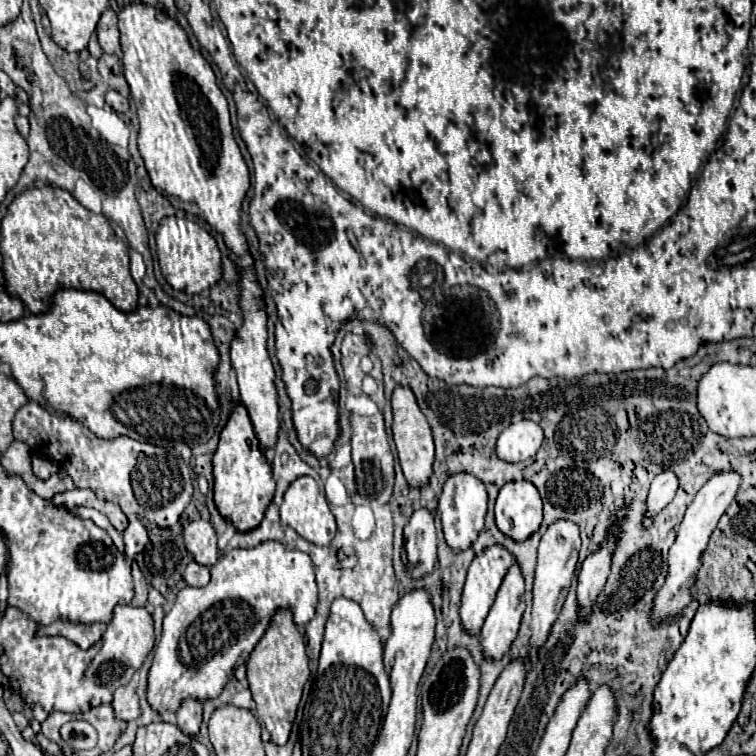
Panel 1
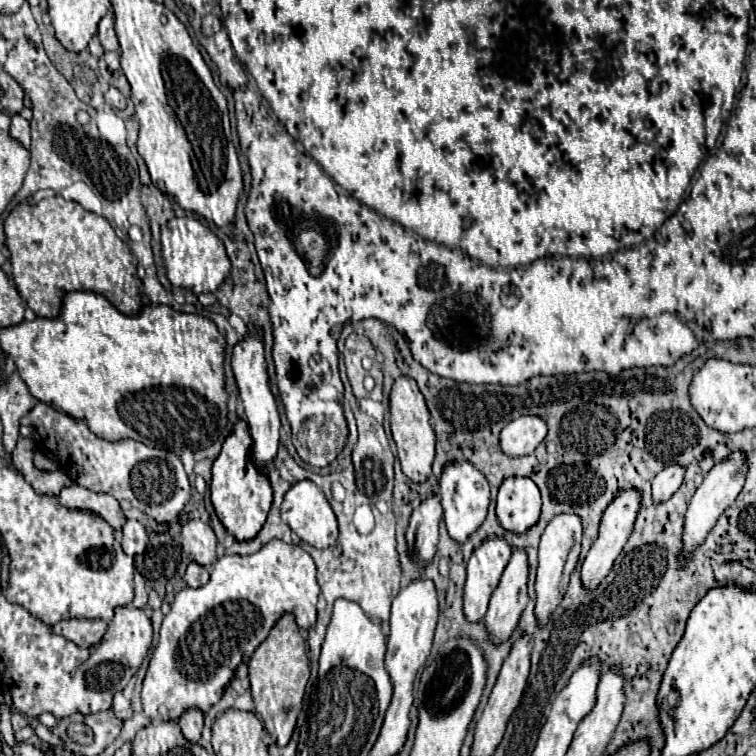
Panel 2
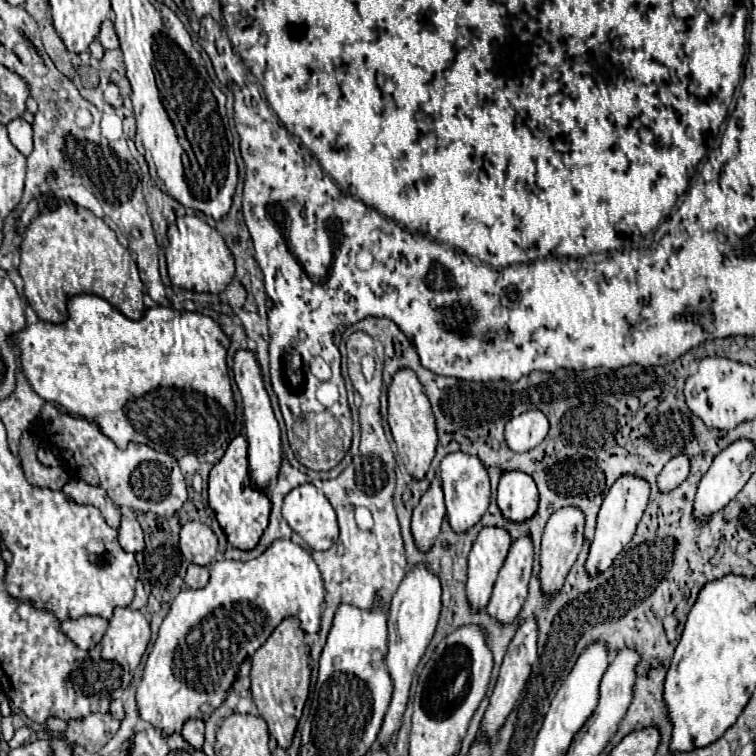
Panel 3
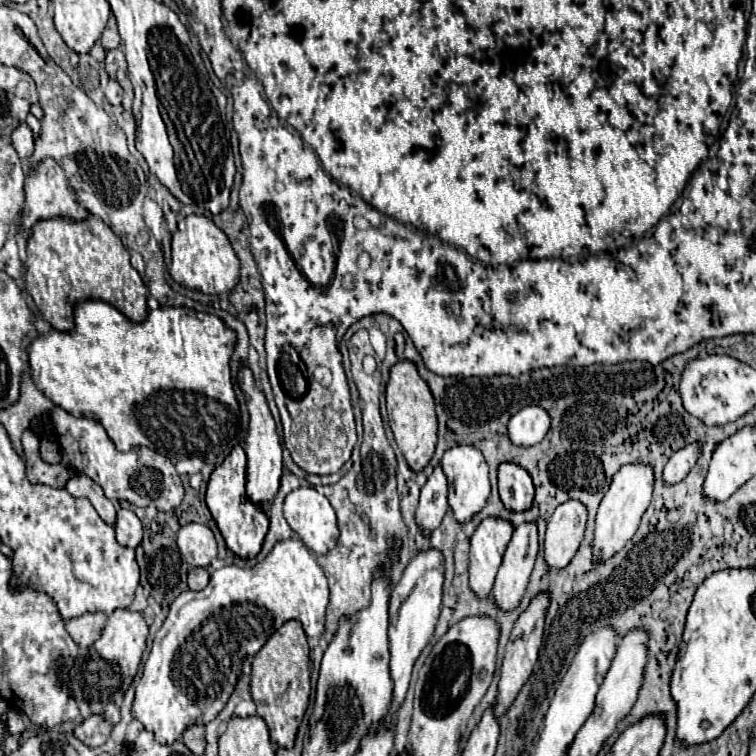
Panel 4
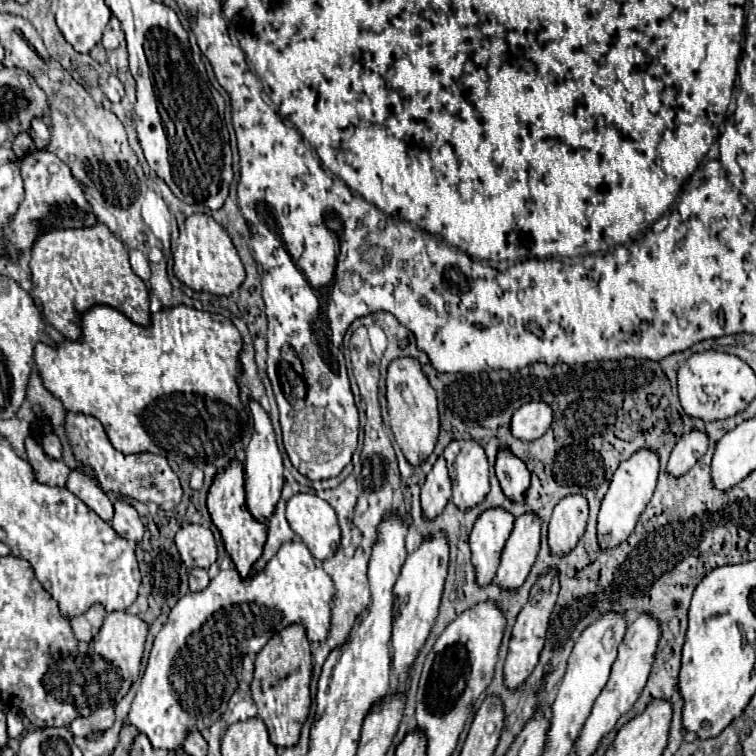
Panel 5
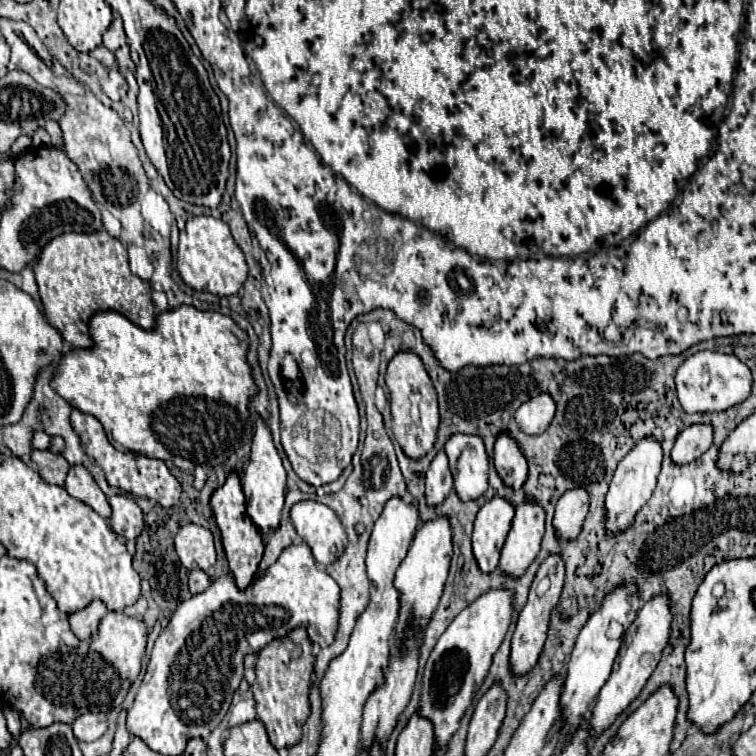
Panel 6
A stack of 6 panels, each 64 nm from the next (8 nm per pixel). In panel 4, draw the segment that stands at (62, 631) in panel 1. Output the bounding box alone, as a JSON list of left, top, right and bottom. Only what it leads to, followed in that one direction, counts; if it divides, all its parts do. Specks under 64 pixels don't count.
[66,612,108,646]

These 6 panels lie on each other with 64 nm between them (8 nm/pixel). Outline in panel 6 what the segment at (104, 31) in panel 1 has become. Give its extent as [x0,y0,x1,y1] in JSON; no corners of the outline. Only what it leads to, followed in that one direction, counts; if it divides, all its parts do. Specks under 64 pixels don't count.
[104,14,127,52]

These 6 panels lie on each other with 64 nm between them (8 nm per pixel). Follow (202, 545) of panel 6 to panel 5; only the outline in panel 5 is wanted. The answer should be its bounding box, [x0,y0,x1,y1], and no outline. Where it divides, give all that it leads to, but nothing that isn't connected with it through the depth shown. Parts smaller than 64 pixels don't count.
[176,524,216,570]

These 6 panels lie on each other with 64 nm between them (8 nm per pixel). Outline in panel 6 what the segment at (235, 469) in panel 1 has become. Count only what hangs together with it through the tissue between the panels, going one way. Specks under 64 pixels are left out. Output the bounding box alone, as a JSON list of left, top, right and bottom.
[212,472,264,590]

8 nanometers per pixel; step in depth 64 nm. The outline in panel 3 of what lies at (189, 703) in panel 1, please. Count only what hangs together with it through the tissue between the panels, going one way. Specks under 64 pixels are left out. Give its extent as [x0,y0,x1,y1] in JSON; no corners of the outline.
[182,720,204,750]

